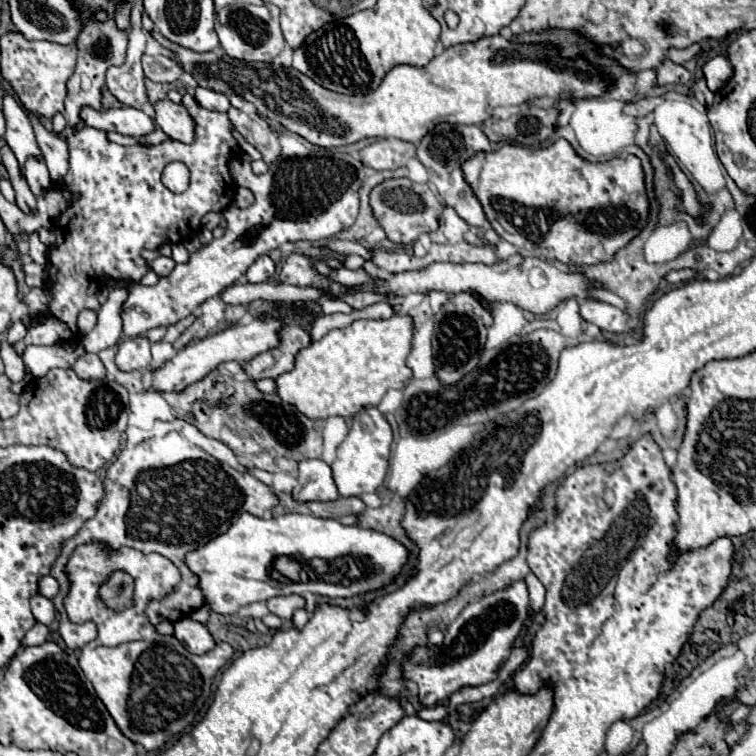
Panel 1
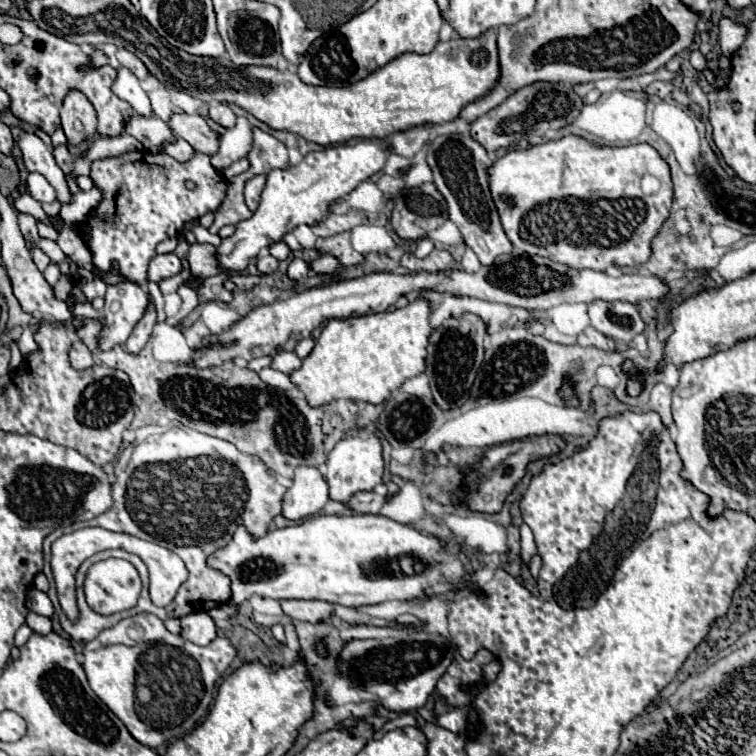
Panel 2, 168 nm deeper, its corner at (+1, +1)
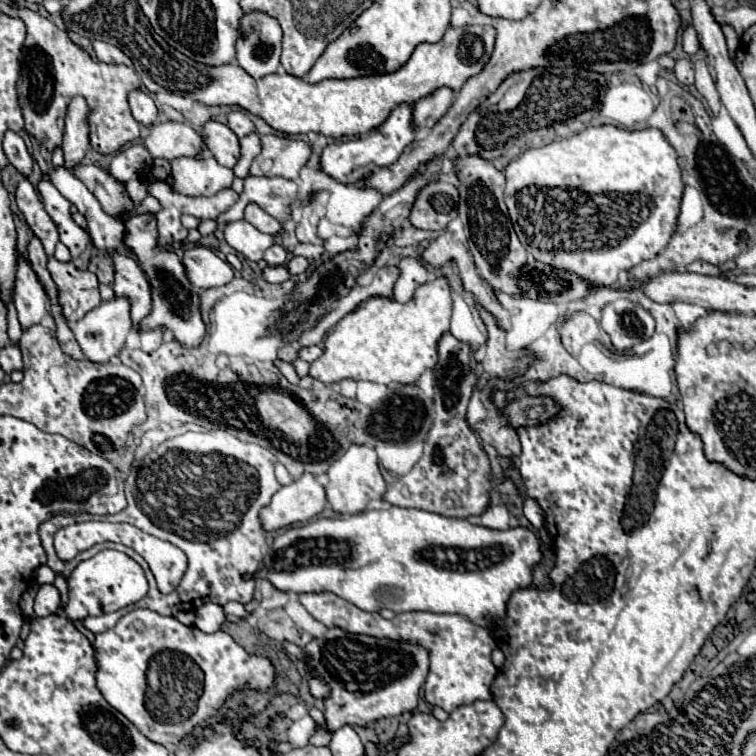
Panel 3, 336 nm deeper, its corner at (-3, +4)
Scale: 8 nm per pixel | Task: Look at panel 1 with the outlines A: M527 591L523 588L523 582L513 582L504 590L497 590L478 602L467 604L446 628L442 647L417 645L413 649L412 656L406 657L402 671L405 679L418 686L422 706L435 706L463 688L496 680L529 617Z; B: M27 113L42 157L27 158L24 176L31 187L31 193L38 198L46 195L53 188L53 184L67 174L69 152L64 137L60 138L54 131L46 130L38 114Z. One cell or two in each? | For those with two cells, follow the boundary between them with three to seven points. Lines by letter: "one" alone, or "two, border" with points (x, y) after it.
A: one
B: two, border (42, 156), (47, 170), (53, 183)

